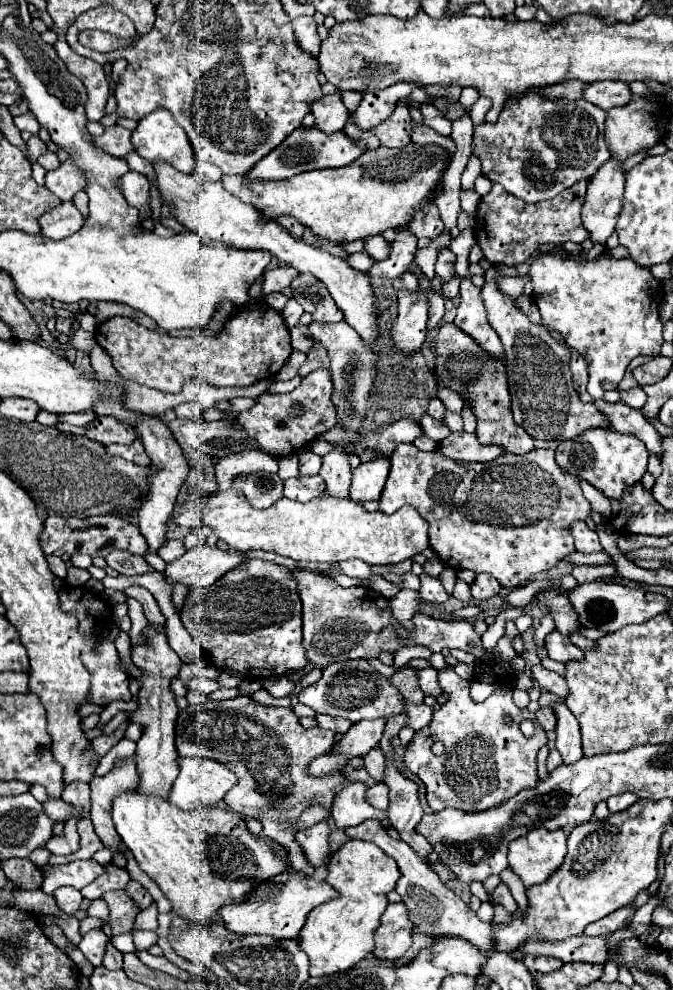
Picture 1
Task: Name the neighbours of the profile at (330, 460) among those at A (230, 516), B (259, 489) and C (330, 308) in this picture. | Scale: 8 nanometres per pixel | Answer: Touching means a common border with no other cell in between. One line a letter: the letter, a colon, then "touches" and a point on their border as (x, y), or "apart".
A: touches (337, 497)
B: apart
C: apart

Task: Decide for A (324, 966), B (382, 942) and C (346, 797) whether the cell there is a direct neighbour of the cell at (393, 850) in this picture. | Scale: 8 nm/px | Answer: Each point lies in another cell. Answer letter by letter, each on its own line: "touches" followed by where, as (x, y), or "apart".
A: touches (384, 852)
B: touches (408, 913)
C: touches (363, 821)

